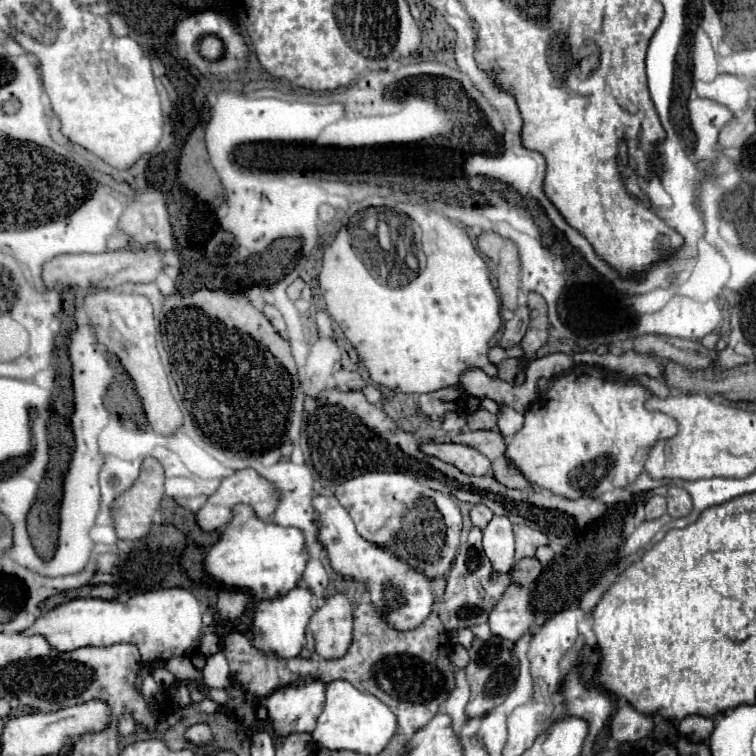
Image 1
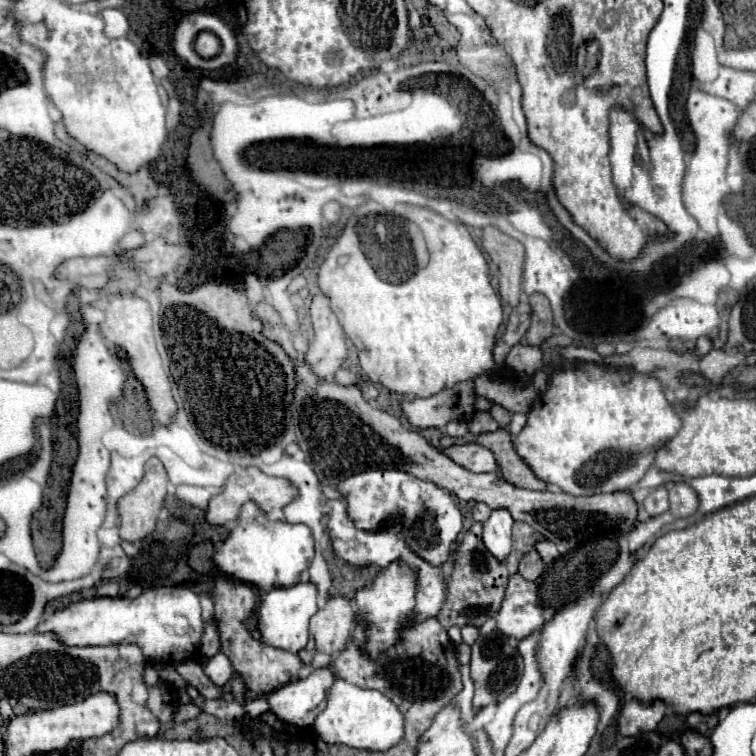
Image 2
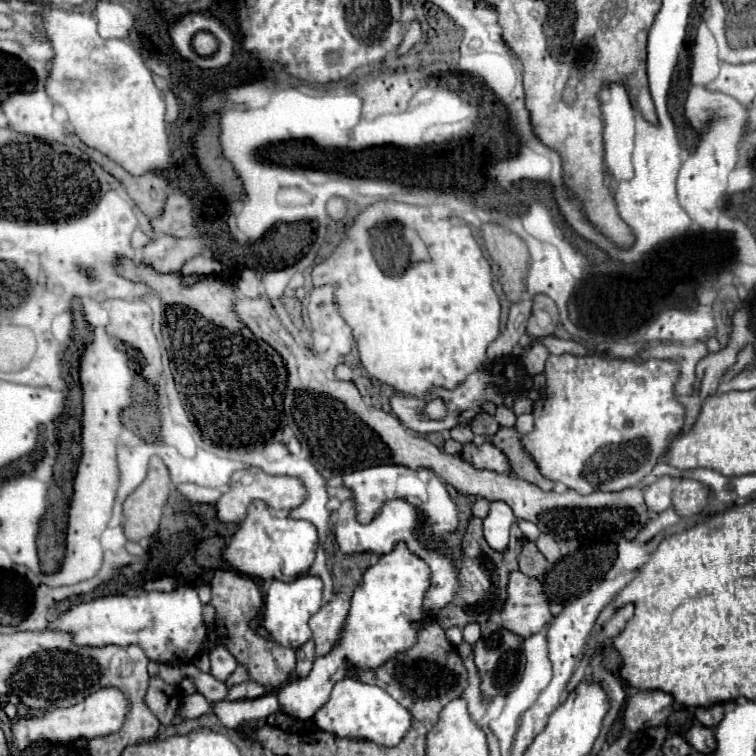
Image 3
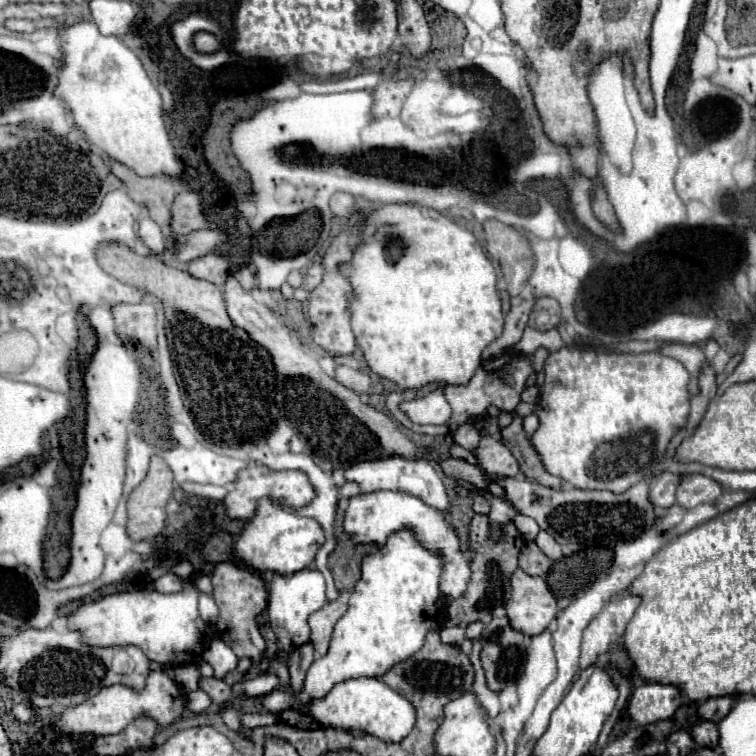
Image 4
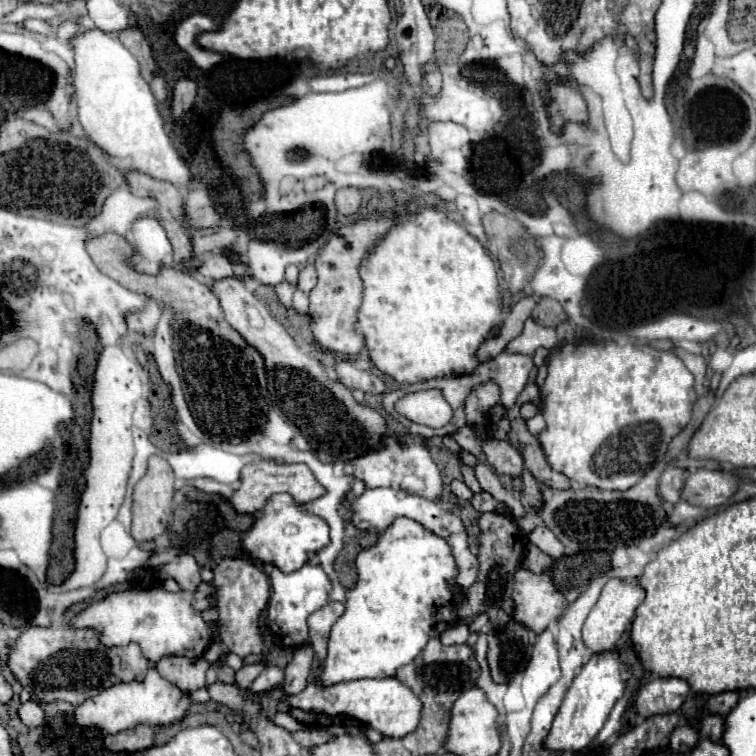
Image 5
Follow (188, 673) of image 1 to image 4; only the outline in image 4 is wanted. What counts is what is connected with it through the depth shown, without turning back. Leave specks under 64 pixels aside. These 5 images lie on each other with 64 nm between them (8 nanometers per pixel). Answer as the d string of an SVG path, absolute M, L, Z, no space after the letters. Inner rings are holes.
M202 678L200 688L212 698L214 704L224 704L224 702L230 702L232 700L232 688L224 680Z

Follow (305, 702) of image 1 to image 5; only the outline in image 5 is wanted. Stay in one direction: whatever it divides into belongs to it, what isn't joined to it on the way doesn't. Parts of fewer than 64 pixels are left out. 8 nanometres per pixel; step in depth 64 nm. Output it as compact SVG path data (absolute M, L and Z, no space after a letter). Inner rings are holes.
M396 518L380 536L378 542L370 548L364 548L356 556L356 570L358 582L350 590L346 600L344 614L332 626L330 642L328 642L328 656L322 662L324 670L322 676L312 678L326 686L344 682L344 680L358 680L358 678L388 678L398 672L404 664L410 664L428 644L428 640L436 634L442 634L456 620L456 606L464 598L462 592L454 586L456 578L456 560L452 556L450 544L418 524L410 518Z

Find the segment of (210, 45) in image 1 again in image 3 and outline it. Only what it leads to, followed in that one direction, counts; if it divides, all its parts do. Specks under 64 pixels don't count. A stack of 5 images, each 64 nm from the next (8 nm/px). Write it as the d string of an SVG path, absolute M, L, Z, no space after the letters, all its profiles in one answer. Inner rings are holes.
M200 31L194 36L192 46L200 56L210 56L217 51L218 42L210 32Z

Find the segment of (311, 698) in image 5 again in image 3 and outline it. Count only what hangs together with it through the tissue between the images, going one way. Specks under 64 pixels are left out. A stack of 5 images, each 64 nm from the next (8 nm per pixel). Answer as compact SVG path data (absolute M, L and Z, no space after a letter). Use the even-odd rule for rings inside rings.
M344 678L334 684L330 700L314 714L314 722L320 730L332 732L340 738L366 738L382 746L396 746L408 732L412 716L380 686L364 684L356 678ZM274 692L264 694L254 700L238 700L238 702L218 702L214 704L214 714L226 728L238 728L248 720L266 720L270 714L278 712L278 696Z

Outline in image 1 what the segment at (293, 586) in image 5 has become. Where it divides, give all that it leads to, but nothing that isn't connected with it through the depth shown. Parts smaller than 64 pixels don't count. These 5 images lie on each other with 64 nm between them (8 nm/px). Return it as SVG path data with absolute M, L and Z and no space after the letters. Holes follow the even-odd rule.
M296 586L284 596L262 600L254 612L254 646L264 654L276 654L280 658L298 656L302 646L306 644L308 620L314 614L312 598L314 596L308 588Z

